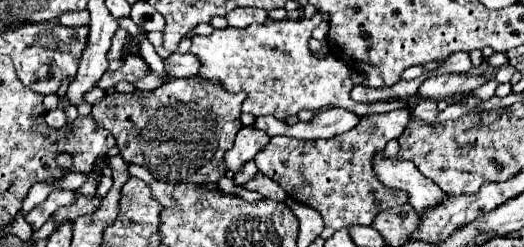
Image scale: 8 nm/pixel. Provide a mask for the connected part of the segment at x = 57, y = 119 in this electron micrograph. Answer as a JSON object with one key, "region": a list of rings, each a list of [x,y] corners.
{"region":[[[57,108],[57,110],[47,112],[45,122],[47,122],[51,128],[63,128],[63,126],[67,124],[67,116],[65,116],[65,112],[63,112],[61,108]]]}

